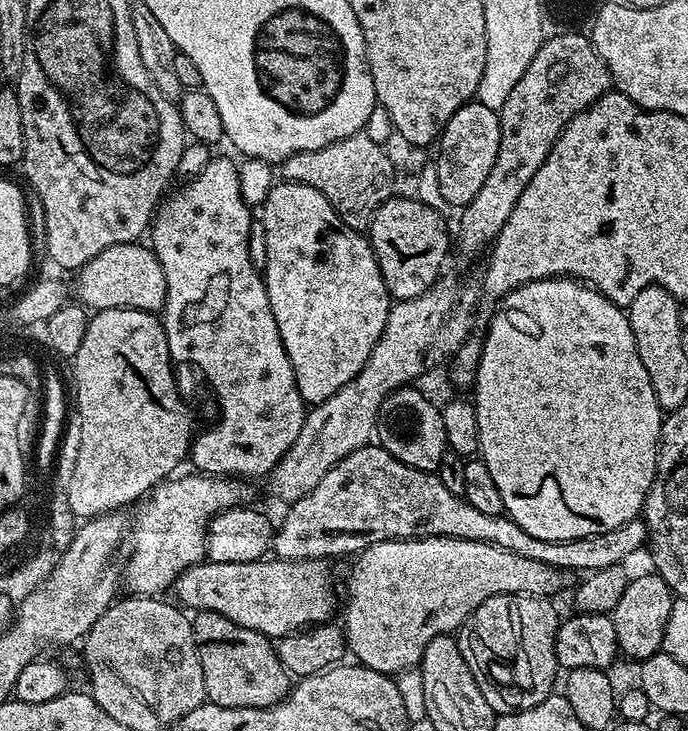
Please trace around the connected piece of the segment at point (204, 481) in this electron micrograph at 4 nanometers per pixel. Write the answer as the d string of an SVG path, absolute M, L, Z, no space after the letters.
M177 475L157 484L139 505L140 513L136 520L134 516L130 524L130 544L132 540L133 548L128 556L129 593L156 598L164 594L167 588L169 591L190 566L205 559L208 551L208 524L211 520L219 512L241 507L245 503L245 485L239 479L191 475Z

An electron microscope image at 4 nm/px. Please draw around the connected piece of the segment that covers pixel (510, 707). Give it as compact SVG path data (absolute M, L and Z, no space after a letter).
M502 594L494 598L486 598L482 606L478 606L469 614L467 620L458 629L458 639L462 658L466 658L466 666L470 666L470 674L474 674L474 682L478 682L478 690L482 690L482 698L490 702L492 711L497 714L505 712L521 712L538 706L547 696L553 695L552 683L556 680L558 665L556 663L556 629L558 615L551 599L542 596L515 596Z

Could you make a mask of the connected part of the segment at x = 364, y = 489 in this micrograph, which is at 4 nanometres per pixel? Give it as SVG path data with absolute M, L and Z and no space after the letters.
M369 442L342 458L310 494L291 501L287 508L288 513L272 538L271 551L281 560L325 560L347 552L355 554L374 542L449 536L502 546L502 550L510 550L510 554L522 554L548 566L561 570L573 568L579 574L587 574L628 562L640 547L645 547L648 538L647 523L637 518L614 526L614 530L606 530L606 534L590 534L573 540L539 540L534 534L526 534L526 530L506 514L482 514L482 510L470 506L463 496L450 494L437 473L414 470L414 466L398 462L394 454L376 442Z

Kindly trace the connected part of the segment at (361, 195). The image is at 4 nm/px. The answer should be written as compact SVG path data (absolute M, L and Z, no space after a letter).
M356 132L350 138L342 138L322 150L296 152L279 165L285 181L290 184L310 186L330 202L332 209L345 228L361 234L367 233L374 214L382 202L393 196L394 170L385 152L385 145L368 137L366 132Z

